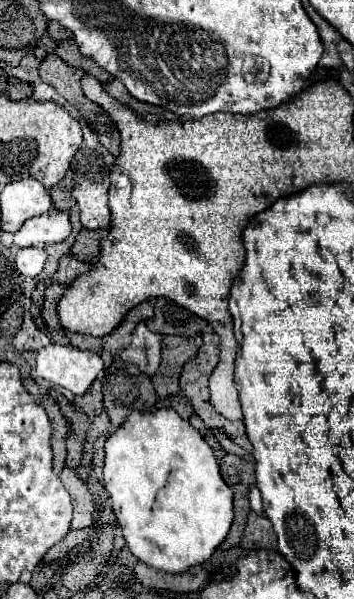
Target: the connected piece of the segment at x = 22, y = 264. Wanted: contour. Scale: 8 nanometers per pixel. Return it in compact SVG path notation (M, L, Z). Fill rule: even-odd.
M28 247L28 249L20 249L16 253L16 269L22 277L36 277L46 261L46 251L44 249L36 249L36 247Z

